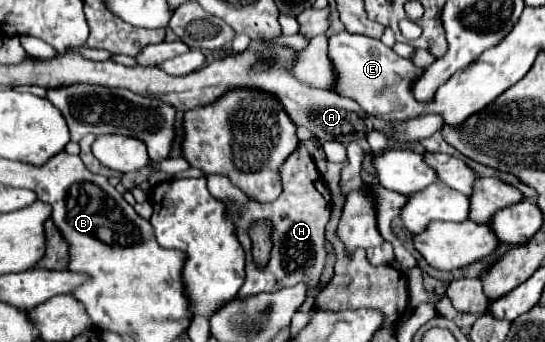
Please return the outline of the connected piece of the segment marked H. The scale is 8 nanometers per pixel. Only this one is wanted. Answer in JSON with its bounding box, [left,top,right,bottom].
[207,143,331,297]

